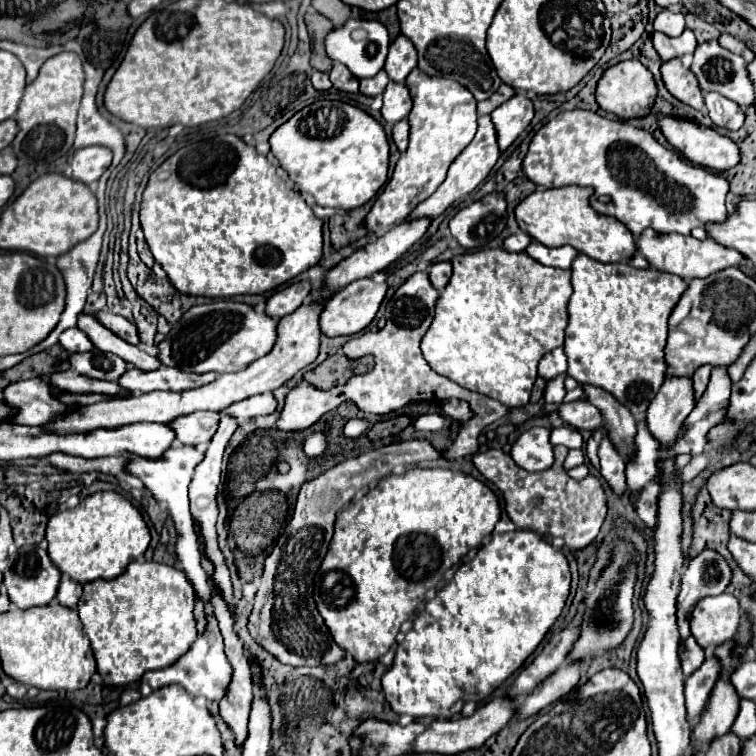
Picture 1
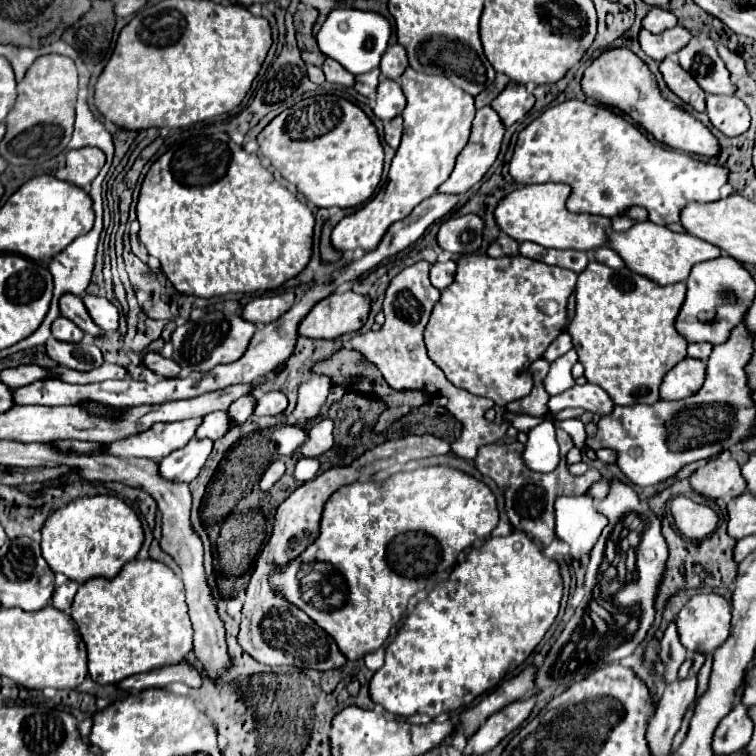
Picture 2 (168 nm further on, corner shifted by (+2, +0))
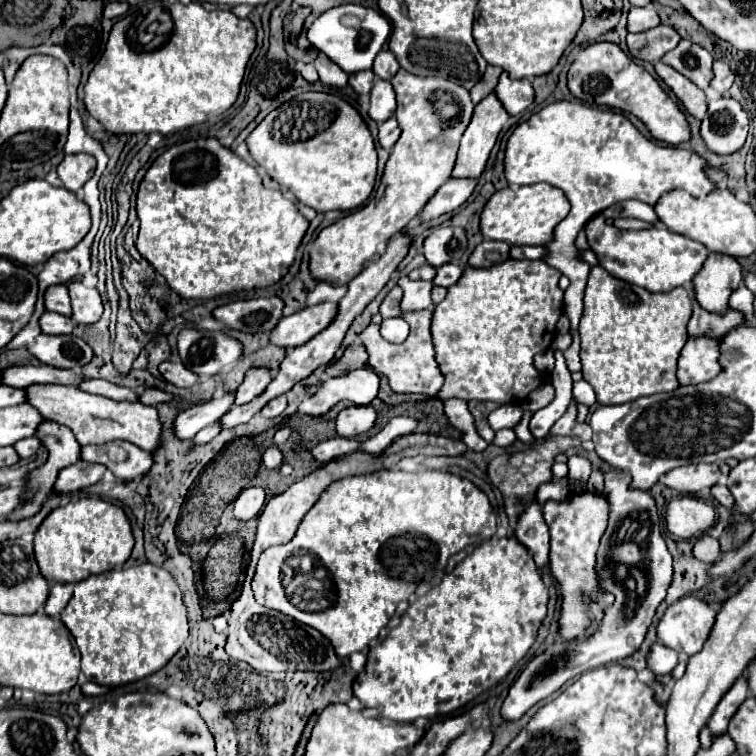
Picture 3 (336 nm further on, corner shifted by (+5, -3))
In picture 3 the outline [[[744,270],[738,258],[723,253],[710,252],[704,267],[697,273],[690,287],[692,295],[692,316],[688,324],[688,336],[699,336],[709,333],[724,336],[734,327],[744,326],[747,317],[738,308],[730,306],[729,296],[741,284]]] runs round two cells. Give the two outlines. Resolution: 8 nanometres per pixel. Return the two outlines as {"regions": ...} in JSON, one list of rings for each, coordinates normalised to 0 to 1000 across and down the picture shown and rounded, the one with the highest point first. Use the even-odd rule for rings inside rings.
{"regions":[[[[939,333],[913,380],[914,390],[933,410],[959,413],[964,392],[980,376],[984,357],[976,341]]],[[[915,393],[915,418],[910,429],[910,444],[925,444],[938,440],[958,444],[971,433],[987,430],[988,419],[984,413],[968,405],[960,406],[959,413],[942,413],[927,406]]]]}

